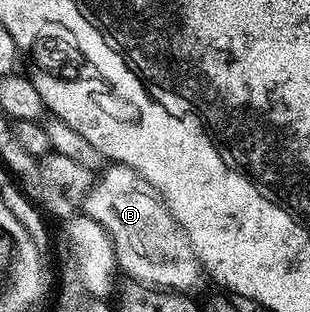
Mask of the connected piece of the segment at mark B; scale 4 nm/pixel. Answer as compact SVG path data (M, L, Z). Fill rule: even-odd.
M108 164L103 167L103 174L104 178L97 177L88 189L82 210L90 220L102 224L112 237L119 269L148 288L191 291L191 286L202 278L202 267L186 232L180 222L174 220L159 194L150 189L132 166Z

